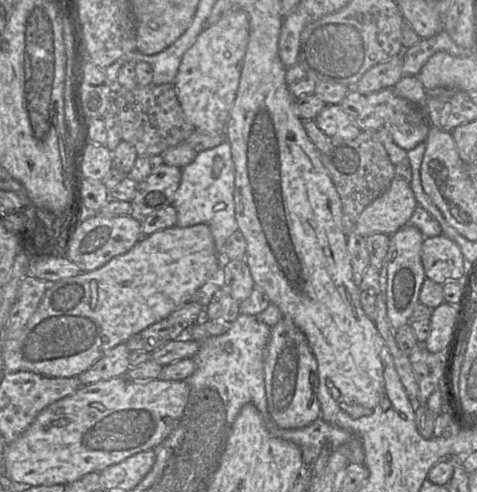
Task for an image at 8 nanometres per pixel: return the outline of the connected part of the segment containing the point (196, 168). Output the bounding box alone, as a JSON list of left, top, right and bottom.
[173,140,238,261]

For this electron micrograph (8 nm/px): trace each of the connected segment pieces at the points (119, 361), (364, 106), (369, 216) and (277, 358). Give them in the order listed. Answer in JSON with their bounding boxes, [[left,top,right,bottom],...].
[[78,343,130,385],[339,88,432,151],[353,175,417,237],[263,318,321,429]]

